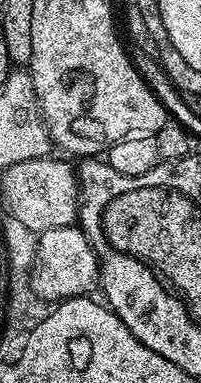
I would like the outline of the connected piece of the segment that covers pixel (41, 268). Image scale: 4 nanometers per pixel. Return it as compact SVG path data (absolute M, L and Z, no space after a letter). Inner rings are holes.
M67 225L59 230L45 231L44 233L38 234L37 237L37 264L34 266L33 272L30 276L30 292L35 292L37 296L43 301L51 301L50 303L58 303L61 301L68 301L71 297L86 297L94 294L94 289L98 290L101 285L101 272L99 273L99 263L94 259L96 246L87 238L86 234L79 227L73 225Z

